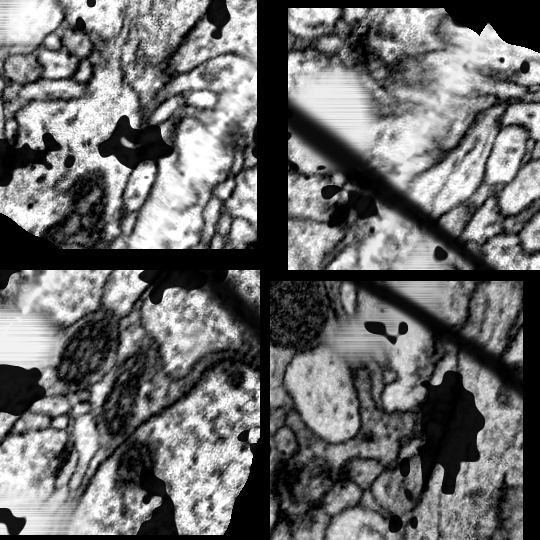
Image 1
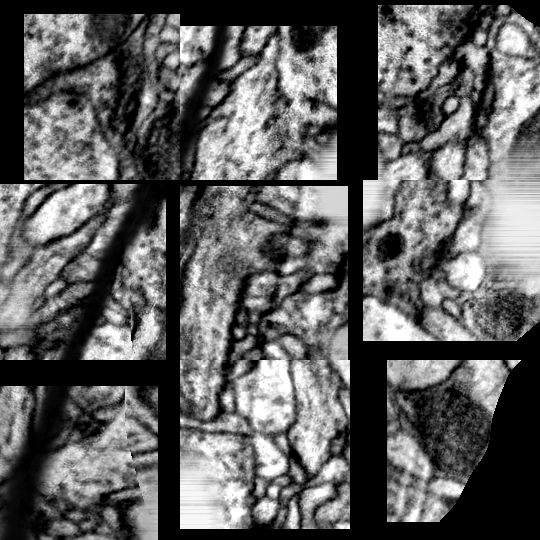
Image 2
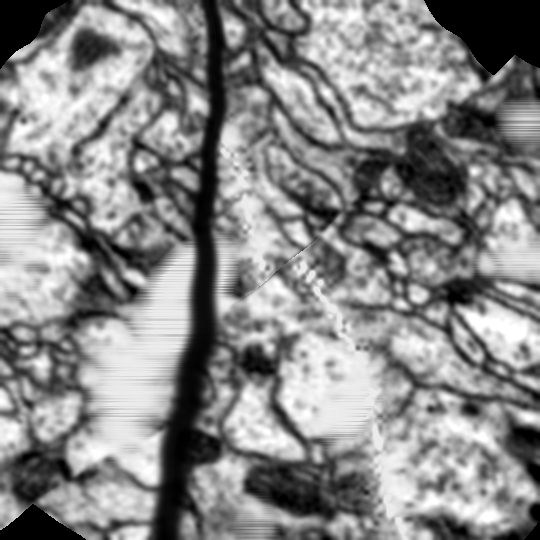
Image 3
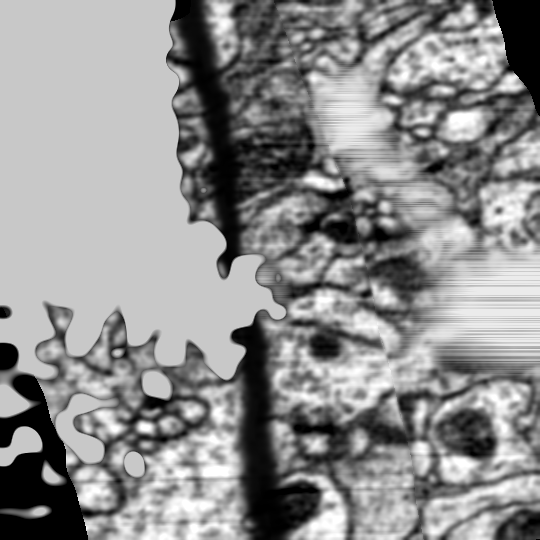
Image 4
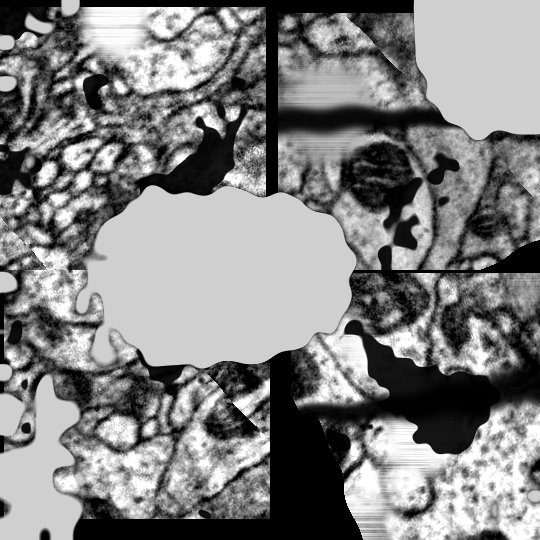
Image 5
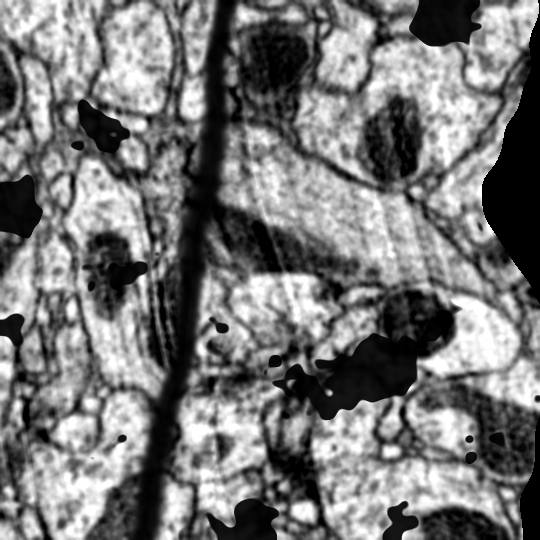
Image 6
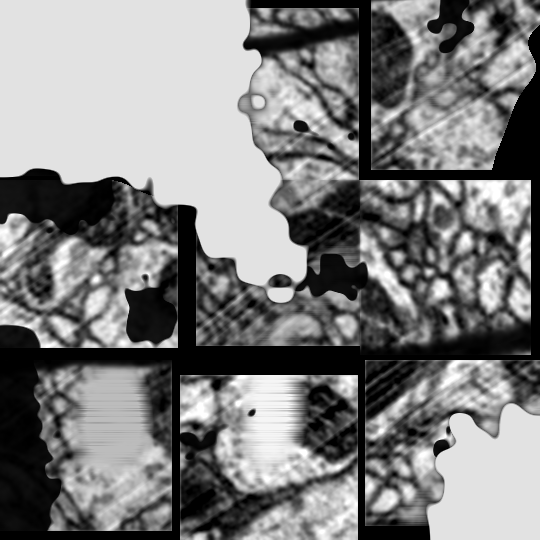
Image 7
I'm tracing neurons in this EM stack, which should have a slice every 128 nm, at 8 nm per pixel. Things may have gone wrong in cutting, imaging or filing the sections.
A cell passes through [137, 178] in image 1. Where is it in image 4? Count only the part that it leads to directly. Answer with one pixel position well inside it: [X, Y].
[416, 156]

